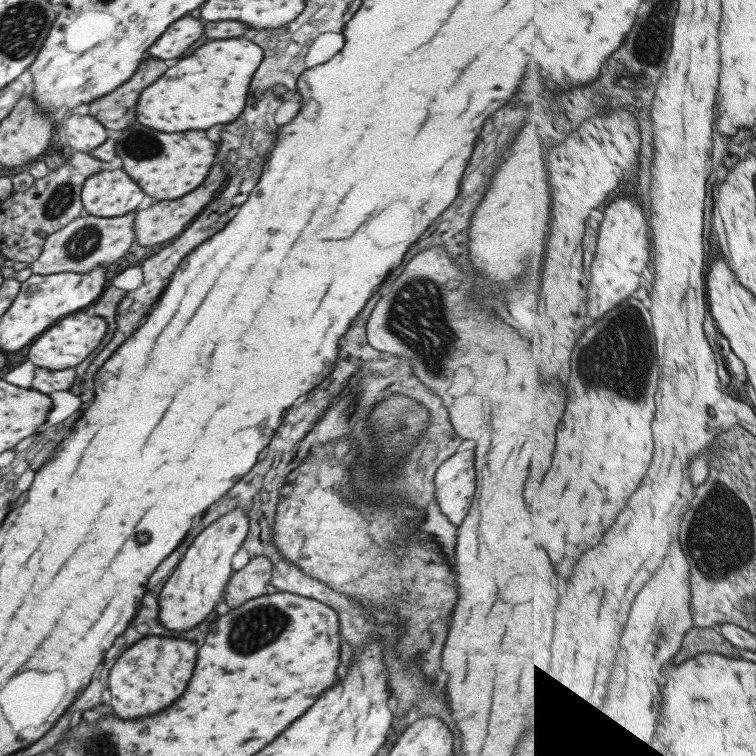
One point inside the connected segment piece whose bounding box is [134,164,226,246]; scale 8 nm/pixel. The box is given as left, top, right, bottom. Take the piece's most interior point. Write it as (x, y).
(168, 218)

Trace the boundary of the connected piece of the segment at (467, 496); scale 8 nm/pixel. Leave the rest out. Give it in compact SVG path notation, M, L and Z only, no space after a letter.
M475 451L454 454L435 474L435 499L441 513L459 527L468 514L476 490Z

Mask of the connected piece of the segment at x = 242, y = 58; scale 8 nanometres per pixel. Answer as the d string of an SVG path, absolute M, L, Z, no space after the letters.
M244 38L214 40L200 46L192 56L182 58L176 66L168 68L160 80L140 94L136 106L138 122L170 134L184 130L208 130L216 124L234 122L244 110L250 88L248 84L262 62L262 50Z

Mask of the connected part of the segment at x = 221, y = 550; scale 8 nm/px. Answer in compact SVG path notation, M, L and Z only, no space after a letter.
M235 508L207 526L192 541L174 572L157 596L159 622L168 630L182 632L198 626L217 607L233 575L232 556L243 545L249 531L249 518L243 508Z

